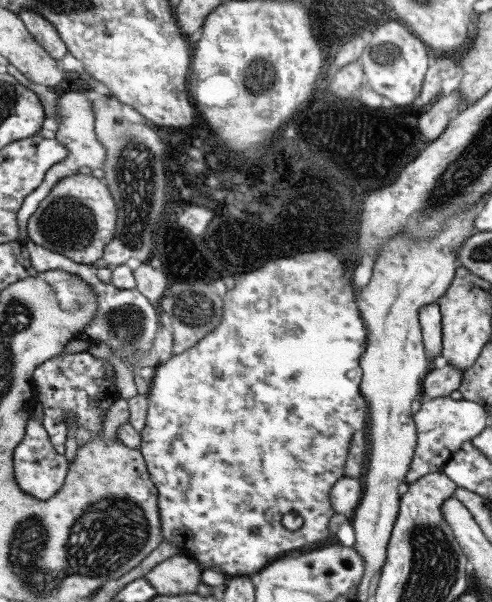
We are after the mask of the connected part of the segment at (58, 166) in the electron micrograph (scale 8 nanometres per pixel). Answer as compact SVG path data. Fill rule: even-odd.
M77 90L68 91L59 95L56 99L56 113L58 113L57 130L55 131L54 138L67 150L67 155L60 159L57 163L54 163L44 173L41 183L33 190L29 195L23 198L23 203L19 208L17 219L20 231L19 241L25 243L28 237L26 236L26 223L29 216L35 208L39 205L39 202L49 195L49 191L59 182L59 179L63 179L69 175L75 175L77 168L89 167L89 169L99 169L104 164L105 148L98 142L96 135L94 134L94 113L91 109L91 102L87 100L85 91L79 92Z

